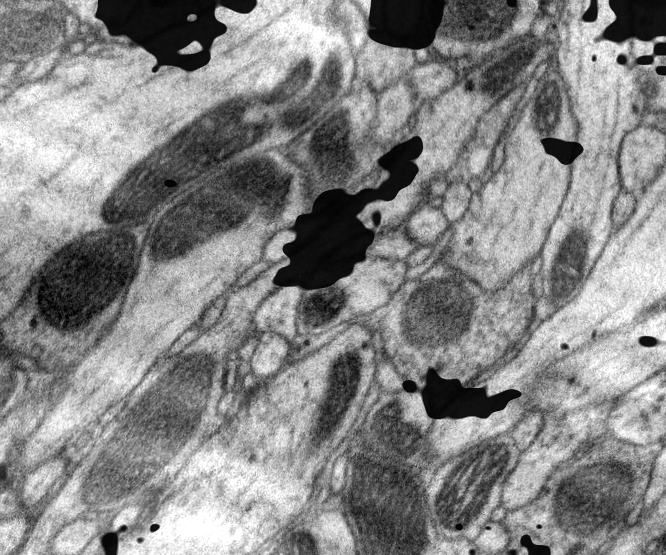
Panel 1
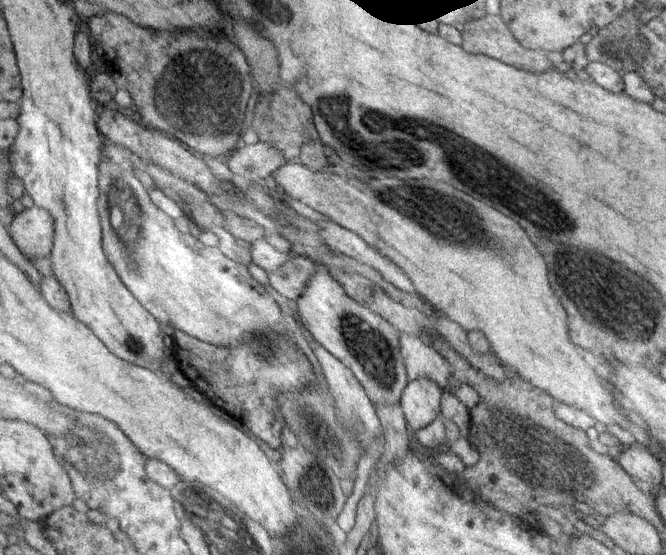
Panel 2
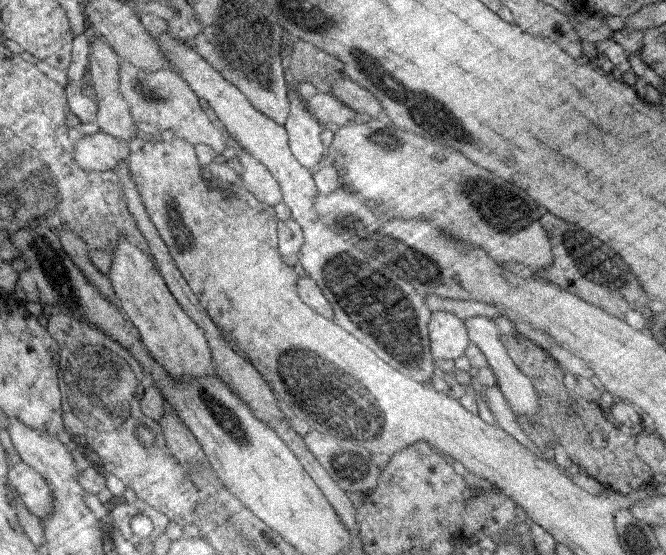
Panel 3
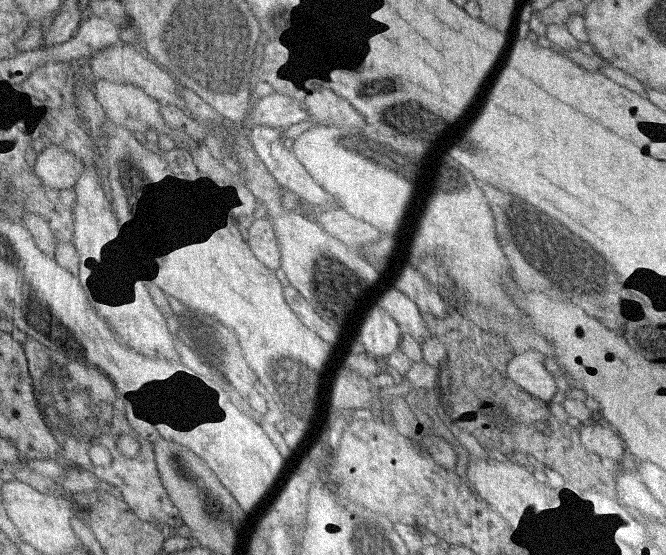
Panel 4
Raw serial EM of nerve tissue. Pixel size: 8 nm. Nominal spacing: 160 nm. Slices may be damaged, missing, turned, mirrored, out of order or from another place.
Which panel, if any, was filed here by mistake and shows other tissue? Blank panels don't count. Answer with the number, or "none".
none

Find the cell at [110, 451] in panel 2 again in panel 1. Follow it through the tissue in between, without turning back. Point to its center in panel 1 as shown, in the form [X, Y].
[565, 437]

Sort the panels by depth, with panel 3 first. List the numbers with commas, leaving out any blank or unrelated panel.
3, 4, 2, 1

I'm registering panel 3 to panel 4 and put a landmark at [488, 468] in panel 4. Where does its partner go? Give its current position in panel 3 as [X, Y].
[542, 482]

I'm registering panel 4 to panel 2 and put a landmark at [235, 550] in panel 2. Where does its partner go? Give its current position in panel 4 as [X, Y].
[222, 514]

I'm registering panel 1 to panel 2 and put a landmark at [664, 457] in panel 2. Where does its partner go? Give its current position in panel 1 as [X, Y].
[18, 474]

